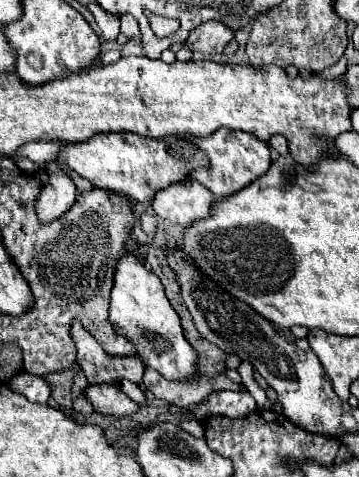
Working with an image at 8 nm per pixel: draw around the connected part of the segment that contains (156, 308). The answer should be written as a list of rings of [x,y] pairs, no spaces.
[[[132,253],[118,259],[108,319],[116,335],[136,345],[136,353],[144,365],[156,369],[166,379],[188,379],[196,371],[196,351],[184,339],[180,317],[168,303],[160,279]]]

